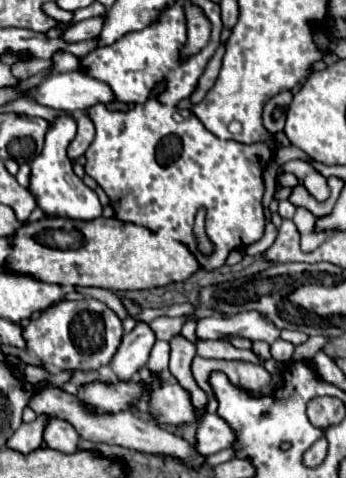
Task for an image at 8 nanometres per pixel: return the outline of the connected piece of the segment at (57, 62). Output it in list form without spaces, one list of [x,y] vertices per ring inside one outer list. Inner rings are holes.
[[[60,53],[60,57],[52,57],[54,59],[54,73],[56,71],[74,71],[80,67],[80,61],[76,61],[76,57],[72,57],[70,53]]]

